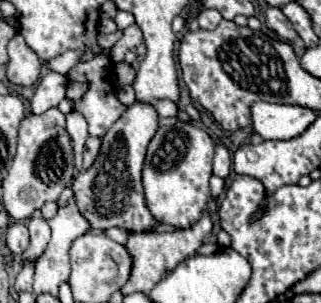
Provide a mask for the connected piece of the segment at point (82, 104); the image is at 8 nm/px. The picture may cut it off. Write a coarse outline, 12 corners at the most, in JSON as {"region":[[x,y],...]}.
{"region":[[107,57],[67,73],[67,97],[103,137],[127,109],[115,97]]}

